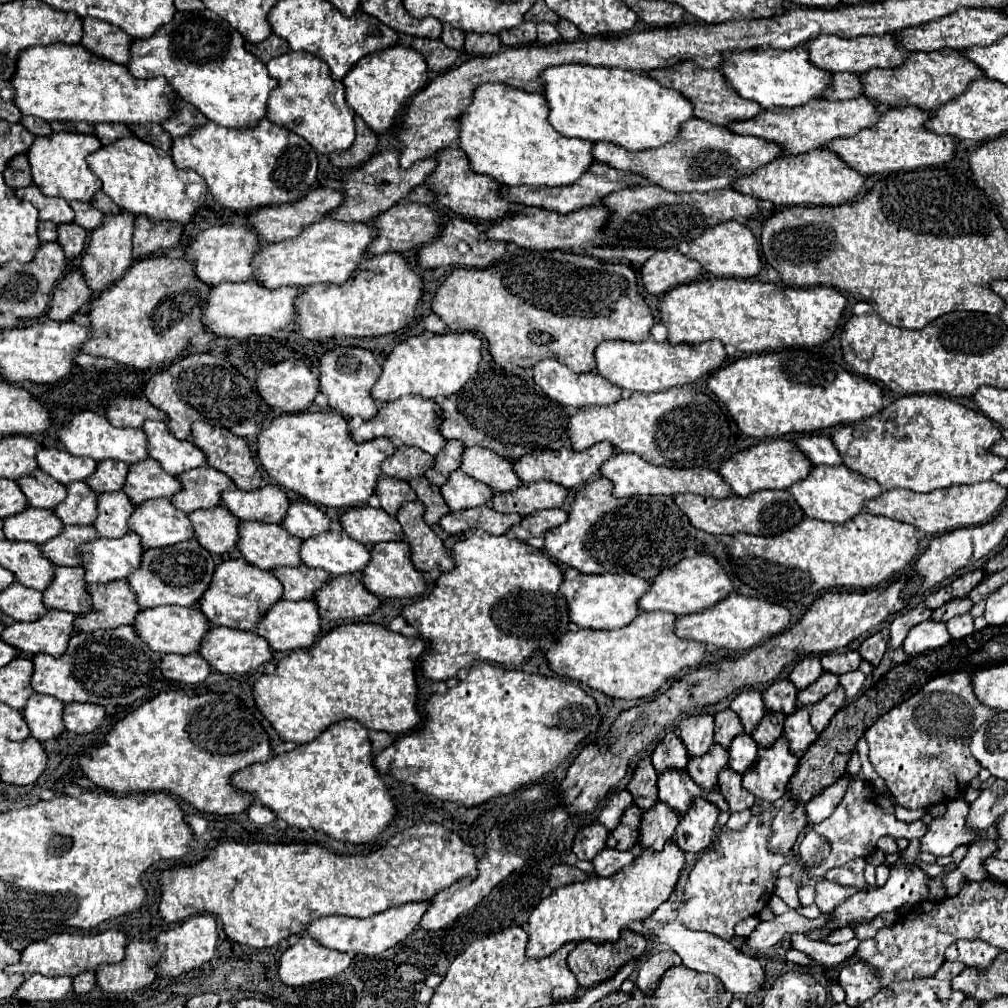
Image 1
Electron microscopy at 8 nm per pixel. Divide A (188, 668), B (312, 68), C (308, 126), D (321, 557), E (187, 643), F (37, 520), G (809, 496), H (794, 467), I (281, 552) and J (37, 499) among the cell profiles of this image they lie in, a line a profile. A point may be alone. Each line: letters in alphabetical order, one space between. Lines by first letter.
A
B C
D
E
F
G
H
I
J

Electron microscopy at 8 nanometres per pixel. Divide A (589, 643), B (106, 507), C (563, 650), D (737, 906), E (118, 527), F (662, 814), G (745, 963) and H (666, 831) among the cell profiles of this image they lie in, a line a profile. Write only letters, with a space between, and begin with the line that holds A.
A C
B E
D
F H
G

